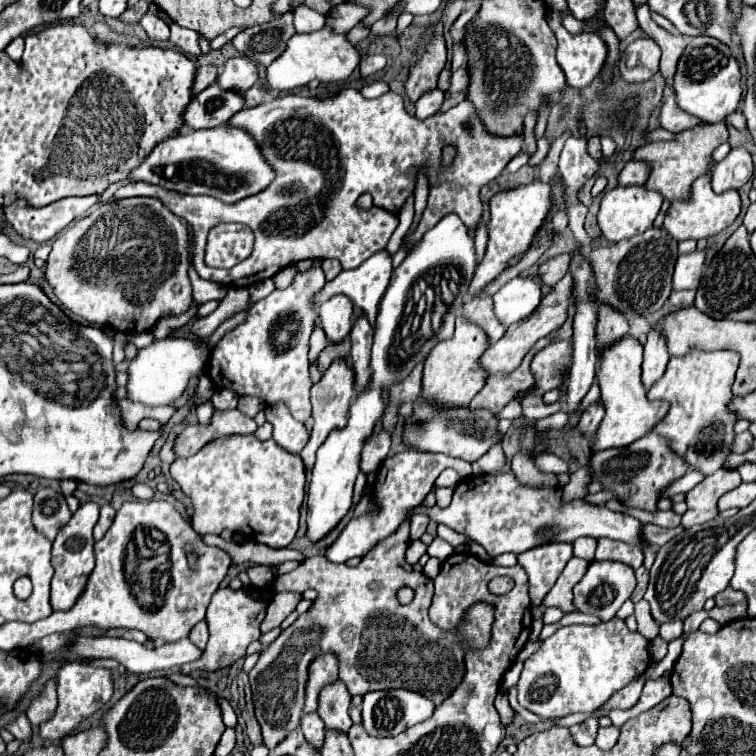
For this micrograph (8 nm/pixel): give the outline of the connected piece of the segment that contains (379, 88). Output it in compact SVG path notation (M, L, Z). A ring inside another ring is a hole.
M373 82L373 84L365 84L361 88L361 94L369 100L378 98L385 92L389 92L389 86L385 82Z

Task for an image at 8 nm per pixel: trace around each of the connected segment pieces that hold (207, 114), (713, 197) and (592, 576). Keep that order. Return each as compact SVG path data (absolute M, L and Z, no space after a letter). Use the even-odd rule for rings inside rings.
M211 84L191 98L189 106L183 112L183 120L193 130L213 128L225 124L225 120L229 120L241 108L243 108L241 94L221 90L217 84Z
M701 176L695 180L693 188L691 188L691 200L689 202L673 202L665 214L665 224L663 228L669 232L671 238L675 238L677 242L681 240L699 240L699 238L709 238L719 234L723 228L727 228L741 210L741 200L737 190L729 190L723 194L715 194L711 190L711 178L709 176Z
M591 562L585 576L573 588L573 606L577 612L593 614L601 622L615 618L621 604L635 590L635 572L631 566L623 562Z

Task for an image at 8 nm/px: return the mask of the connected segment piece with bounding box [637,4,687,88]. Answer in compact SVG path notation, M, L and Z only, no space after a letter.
M647 4L637 6L637 22L639 22L639 28L661 48L661 72L663 72L663 76L667 80L667 88L669 88L673 82L673 72L675 72L677 60L687 44L685 44L683 36L673 36L667 30L663 30L661 26L657 26L651 18L651 10Z

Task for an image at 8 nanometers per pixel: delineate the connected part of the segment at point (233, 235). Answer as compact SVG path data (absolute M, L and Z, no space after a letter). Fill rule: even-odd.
M219 224L209 232L205 264L213 268L233 268L253 248L253 232L245 224Z

